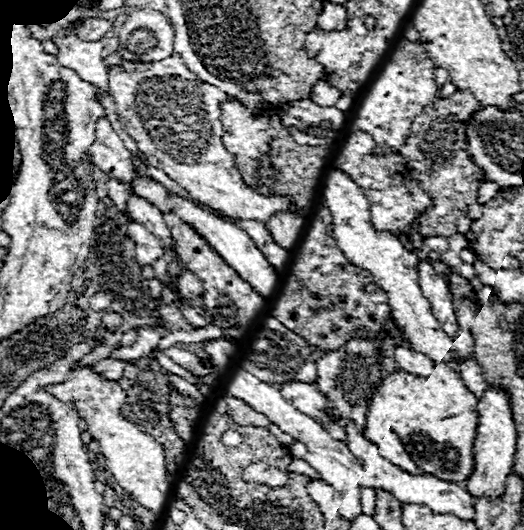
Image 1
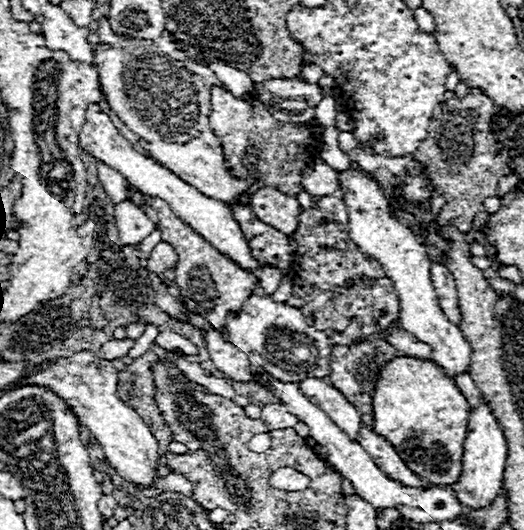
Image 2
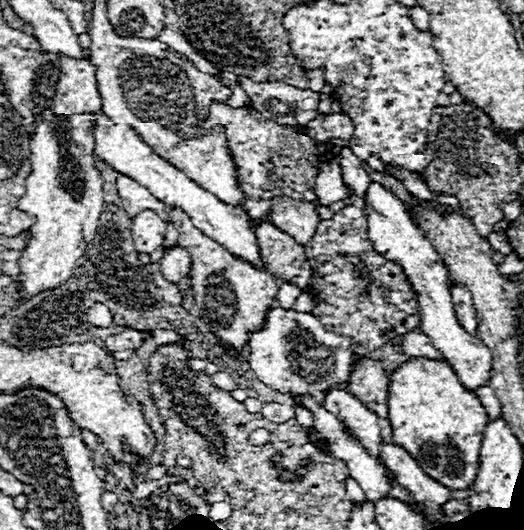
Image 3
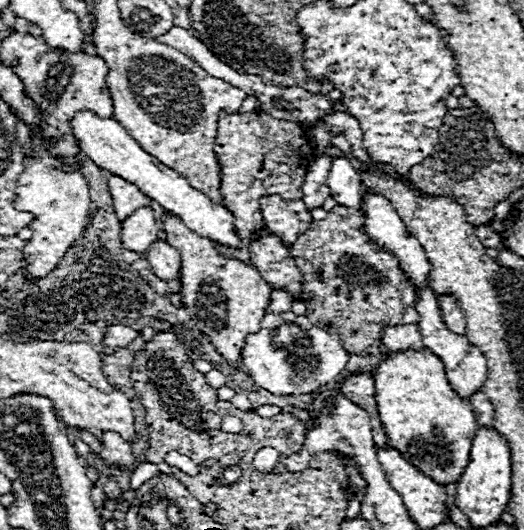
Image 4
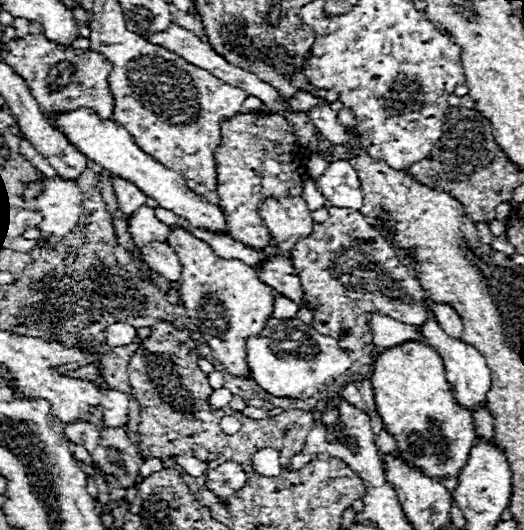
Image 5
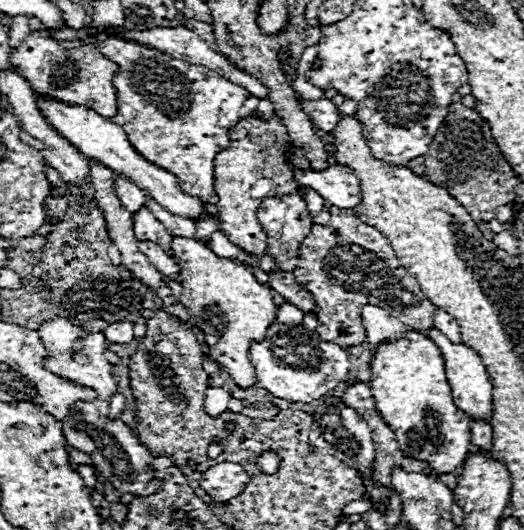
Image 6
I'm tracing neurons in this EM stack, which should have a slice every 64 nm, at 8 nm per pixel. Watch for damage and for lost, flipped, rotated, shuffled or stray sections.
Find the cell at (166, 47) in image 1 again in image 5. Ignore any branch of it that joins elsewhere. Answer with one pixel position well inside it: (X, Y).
(145, 12)

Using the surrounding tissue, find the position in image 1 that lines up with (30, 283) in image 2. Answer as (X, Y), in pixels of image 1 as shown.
(25, 290)

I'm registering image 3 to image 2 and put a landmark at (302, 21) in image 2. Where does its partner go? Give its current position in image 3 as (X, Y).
(300, 25)

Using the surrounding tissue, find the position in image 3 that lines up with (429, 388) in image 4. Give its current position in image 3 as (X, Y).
(439, 390)

